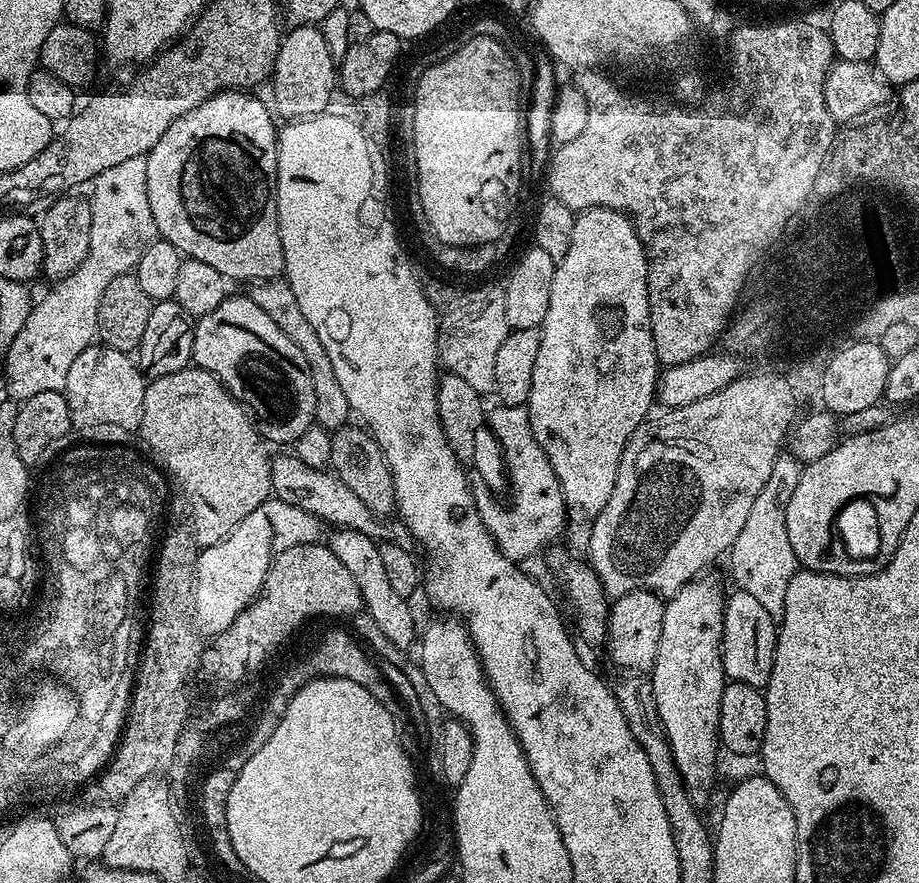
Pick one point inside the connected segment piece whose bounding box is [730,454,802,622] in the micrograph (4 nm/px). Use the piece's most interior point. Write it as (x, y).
(763, 561)

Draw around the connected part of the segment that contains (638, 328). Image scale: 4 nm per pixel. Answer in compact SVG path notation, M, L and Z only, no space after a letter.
M590 208L579 213L566 258L558 261L550 286L550 306L539 327L542 346L534 361L534 382L526 405L530 430L546 454L560 483L566 509L566 537L580 554L587 553L592 523L610 502L618 478L618 462L628 439L649 419L658 392L658 361L650 326L648 259L631 220L623 212Z

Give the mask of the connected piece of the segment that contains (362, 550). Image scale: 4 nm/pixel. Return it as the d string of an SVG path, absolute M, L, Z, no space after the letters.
M336 528L333 531L330 547L338 562L350 570L354 582L358 582L358 590L362 601L363 611L370 614L372 624L376 624L394 642L394 646L405 650L411 649L418 640L418 628L416 632L416 620L412 617L412 608L405 597L400 596L392 589L392 585L386 575L386 570L382 563L380 544L375 540L366 538L366 534L358 534L358 530L349 528Z

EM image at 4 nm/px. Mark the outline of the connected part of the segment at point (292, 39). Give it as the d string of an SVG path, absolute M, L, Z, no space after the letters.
M297 24L283 33L280 49L270 77L272 100L277 117L285 116L285 121L305 120L329 111L332 91L338 88L338 61L326 46L323 27L314 24Z

